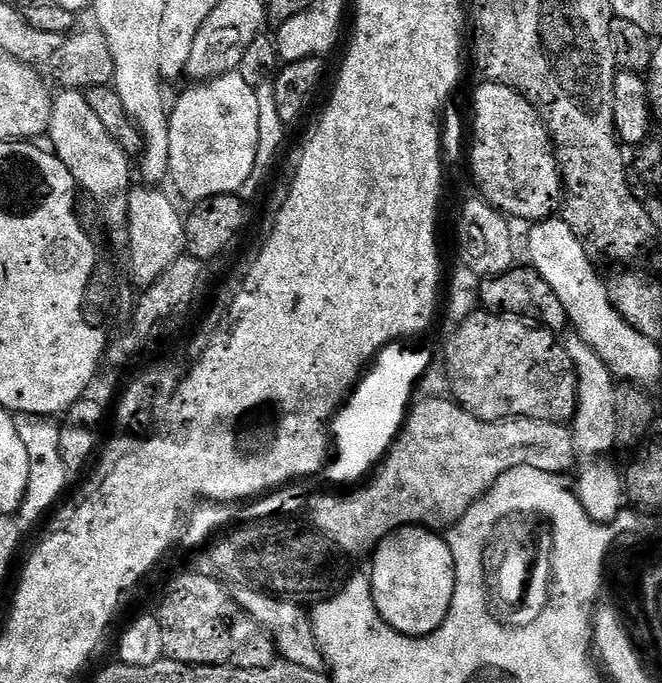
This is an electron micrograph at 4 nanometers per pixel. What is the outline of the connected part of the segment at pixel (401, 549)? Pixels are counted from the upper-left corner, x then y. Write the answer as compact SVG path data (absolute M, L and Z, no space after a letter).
M400 528L377 546L371 560L374 606L391 628L403 636L429 636L446 622L450 602L454 602L456 567L447 539L439 531Z

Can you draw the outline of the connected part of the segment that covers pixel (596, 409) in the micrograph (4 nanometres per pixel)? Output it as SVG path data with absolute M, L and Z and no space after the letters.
M575 334L568 335L563 337L562 343L572 359L572 365L576 367L576 412L570 421L576 455L574 491L592 521L596 524L611 525L619 512L625 511L626 508L626 484L622 479L621 469L620 472L616 469L616 460L612 457L612 452L617 451L616 385L618 381L606 366L606 362L598 358L598 354L583 338Z

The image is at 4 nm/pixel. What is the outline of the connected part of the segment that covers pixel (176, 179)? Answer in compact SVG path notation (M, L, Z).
M239 71L227 72L225 76L216 76L213 80L205 80L196 82L191 85L193 88L188 88L176 100L176 105L173 103L170 108L168 125L170 126L170 181L185 196L189 202L202 201L208 198L214 198L216 195L230 195L239 193L240 187L246 178L250 177L250 172L254 170L255 155L258 154L258 94L256 89L250 87L246 82L246 78L240 76Z

